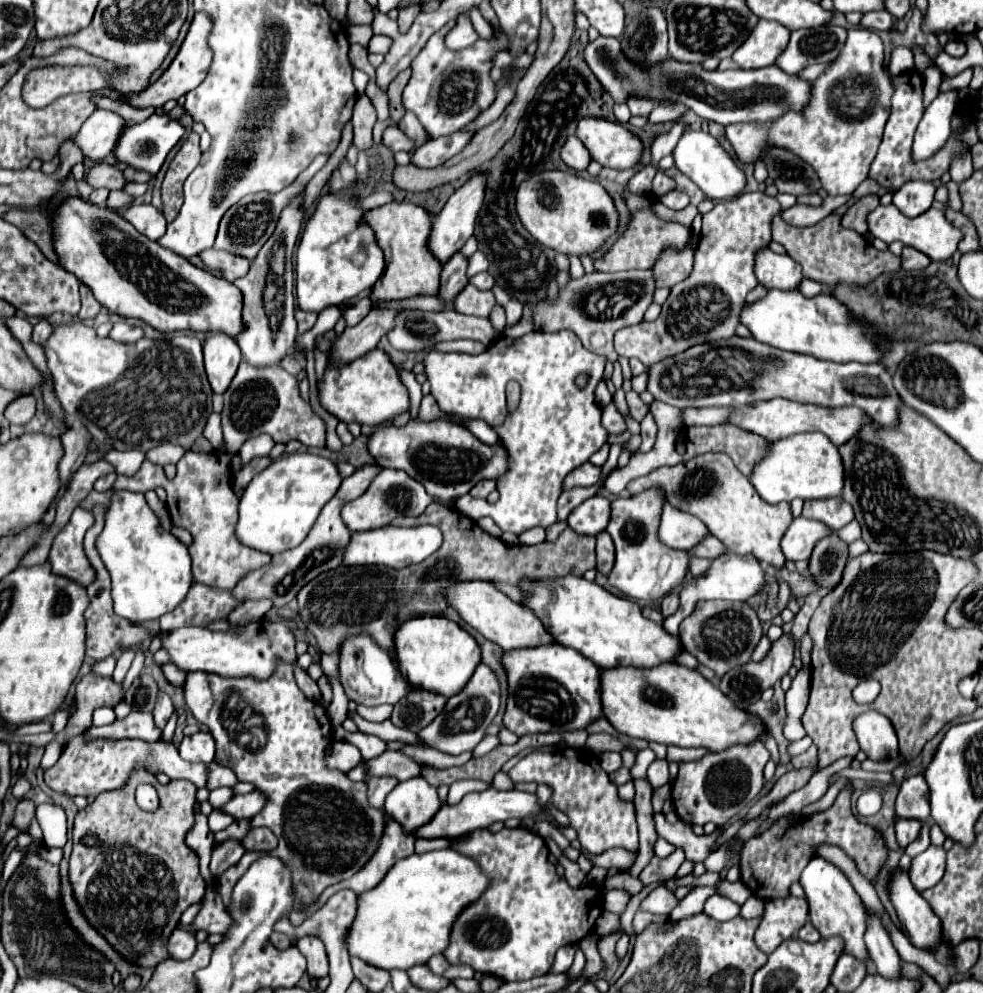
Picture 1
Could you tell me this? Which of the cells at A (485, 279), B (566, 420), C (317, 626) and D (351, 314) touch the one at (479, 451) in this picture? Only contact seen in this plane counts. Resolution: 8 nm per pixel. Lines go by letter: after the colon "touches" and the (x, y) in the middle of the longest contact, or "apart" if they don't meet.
A: apart
B: touches (508, 459)
C: touches (443, 501)
D: apart

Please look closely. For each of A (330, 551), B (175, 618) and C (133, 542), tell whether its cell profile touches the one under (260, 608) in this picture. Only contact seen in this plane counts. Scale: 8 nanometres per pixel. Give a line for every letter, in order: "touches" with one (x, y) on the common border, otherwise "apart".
A: touches (262, 598)
B: touches (233, 610)
C: apart

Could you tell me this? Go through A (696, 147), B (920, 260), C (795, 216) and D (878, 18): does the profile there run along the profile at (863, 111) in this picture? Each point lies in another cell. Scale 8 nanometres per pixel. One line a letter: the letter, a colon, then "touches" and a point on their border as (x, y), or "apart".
A: touches (736, 157)
B: apart
C: touches (839, 195)
D: touches (868, 28)

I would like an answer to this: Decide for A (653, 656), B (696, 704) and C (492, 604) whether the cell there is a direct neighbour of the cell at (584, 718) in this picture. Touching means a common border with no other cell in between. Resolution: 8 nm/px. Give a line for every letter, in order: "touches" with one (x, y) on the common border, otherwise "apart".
A: touches (581, 654)
B: touches (600, 694)
C: touches (531, 647)

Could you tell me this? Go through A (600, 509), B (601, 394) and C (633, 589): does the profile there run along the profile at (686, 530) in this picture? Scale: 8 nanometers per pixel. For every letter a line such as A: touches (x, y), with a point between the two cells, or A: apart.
A: apart
B: apart
C: touches (657, 532)

